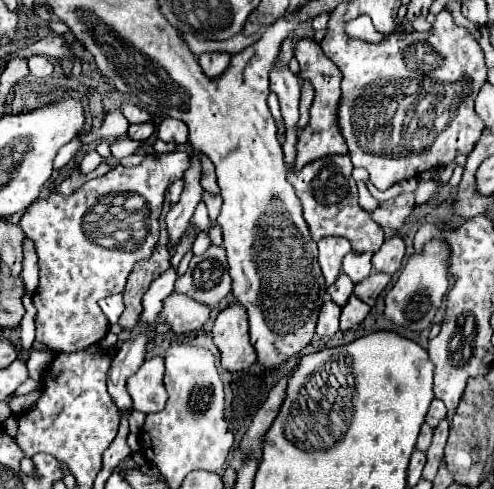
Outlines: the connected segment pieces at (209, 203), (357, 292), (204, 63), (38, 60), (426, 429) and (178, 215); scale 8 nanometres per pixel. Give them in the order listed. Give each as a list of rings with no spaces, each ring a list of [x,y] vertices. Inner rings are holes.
[[[204,191],[203,200],[208,210],[209,219],[211,221],[216,222],[216,218],[218,217],[220,213],[220,209],[223,202],[221,195],[220,194],[212,195]]]
[[[372,272],[368,278],[364,278],[362,282],[358,282],[354,286],[354,296],[358,296],[362,302],[366,302],[368,306],[376,304],[376,298],[380,296],[380,292],[388,286],[390,282],[390,274],[384,272]]]
[[[206,52],[200,56],[200,66],[204,74],[210,78],[216,78],[218,74],[222,74],[228,62],[230,62],[230,54],[224,54],[224,52]]]
[[[32,56],[32,58],[28,58],[28,68],[30,68],[30,74],[32,76],[43,79],[52,74],[54,64],[46,56]]]
[[[422,424],[422,430],[420,430],[420,436],[418,436],[418,444],[416,448],[426,452],[428,446],[430,446],[430,440],[432,440],[432,428],[428,424]]]
[[[192,162],[192,168],[184,174],[186,188],[176,204],[170,204],[170,210],[166,214],[166,226],[168,226],[168,238],[174,246],[184,234],[190,224],[190,218],[194,214],[196,204],[202,198],[202,186],[200,186],[200,164]]]

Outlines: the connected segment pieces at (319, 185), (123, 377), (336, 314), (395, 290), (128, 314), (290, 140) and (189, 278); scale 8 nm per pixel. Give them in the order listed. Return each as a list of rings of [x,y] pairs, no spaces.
[[[336,156],[336,158],[322,158],[304,166],[298,174],[290,174],[290,182],[302,202],[304,220],[308,222],[312,238],[318,242],[326,236],[344,236],[350,240],[354,252],[378,252],[384,244],[382,228],[358,206],[356,182],[350,178],[352,162],[350,156]]]
[[[134,334],[128,342],[124,342],[108,370],[108,392],[112,394],[116,406],[120,408],[120,414],[130,408],[130,396],[126,392],[126,380],[142,366],[144,362],[144,344],[146,334]]]
[[[326,300],[322,304],[322,310],[320,310],[320,316],[318,316],[316,340],[330,340],[340,330],[338,318],[340,318],[340,308],[332,300]]]
[[[432,238],[430,242],[424,244],[422,252],[414,252],[408,258],[408,264],[404,266],[398,282],[392,286],[392,290],[384,298],[386,300],[384,314],[388,320],[414,332],[420,332],[432,324],[432,318],[442,304],[442,298],[446,296],[450,288],[450,272],[448,272],[450,254],[452,254],[450,246],[444,240]]]
[[[156,246],[152,256],[148,260],[138,262],[130,276],[128,276],[128,284],[124,288],[124,304],[126,310],[122,312],[118,324],[124,330],[134,328],[140,322],[140,314],[142,314],[142,296],[146,294],[146,290],[150,288],[150,284],[154,282],[154,278],[158,278],[162,272],[166,272],[170,266],[170,252],[166,246]]]
[[[274,64],[270,72],[270,90],[278,94],[280,100],[280,110],[282,118],[286,124],[286,142],[284,142],[284,158],[286,164],[290,166],[294,162],[296,154],[296,132],[294,122],[298,122],[298,100],[300,100],[300,78],[288,68],[288,66],[278,66]]]
[[[210,246],[202,256],[194,256],[184,276],[176,280],[174,292],[216,308],[230,294],[230,272],[222,246]]]

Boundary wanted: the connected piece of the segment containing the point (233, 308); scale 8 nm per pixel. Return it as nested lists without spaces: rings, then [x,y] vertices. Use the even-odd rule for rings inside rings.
[[[242,304],[226,306],[214,326],[212,338],[220,350],[220,364],[224,370],[246,370],[256,362],[256,350],[248,338],[248,318]]]

